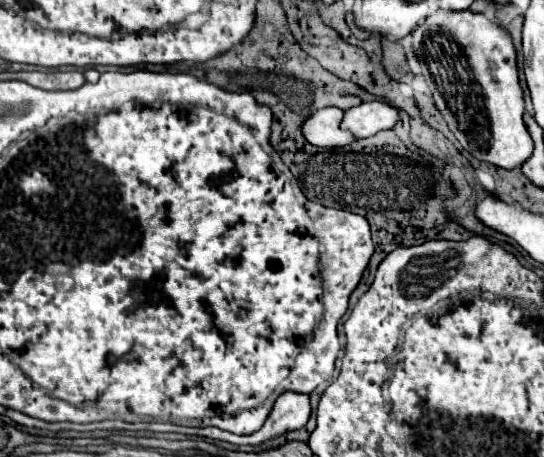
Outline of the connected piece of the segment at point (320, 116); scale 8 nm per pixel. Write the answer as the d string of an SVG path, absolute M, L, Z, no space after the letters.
M325 107L315 111L303 121L303 137L315 147L345 147L355 139L339 127L343 111L337 107Z

